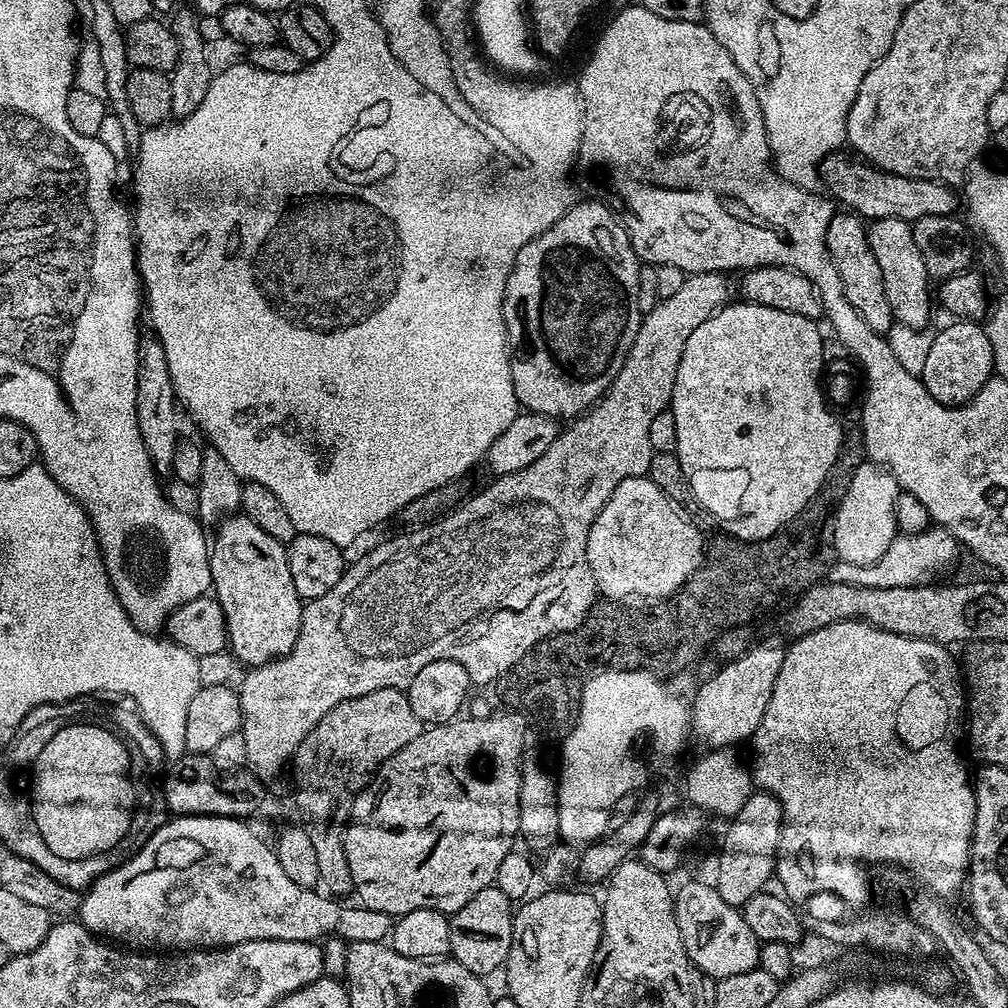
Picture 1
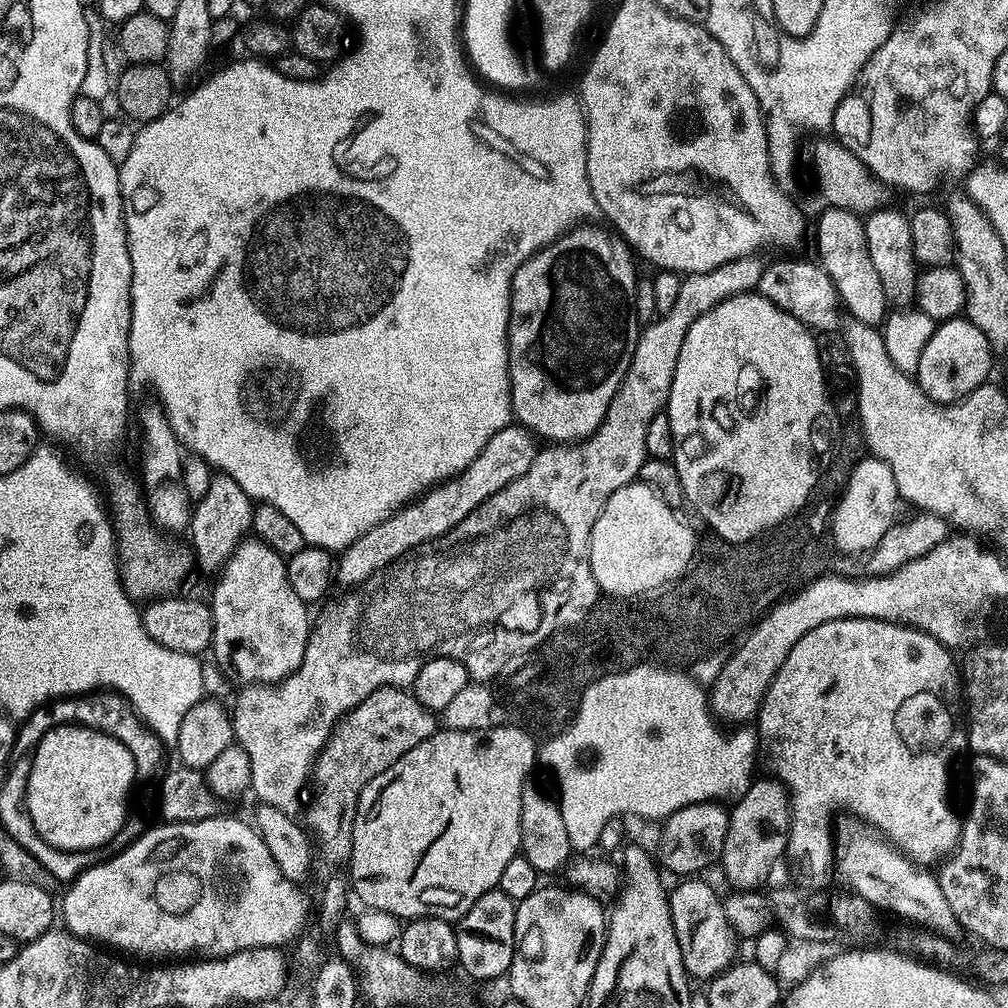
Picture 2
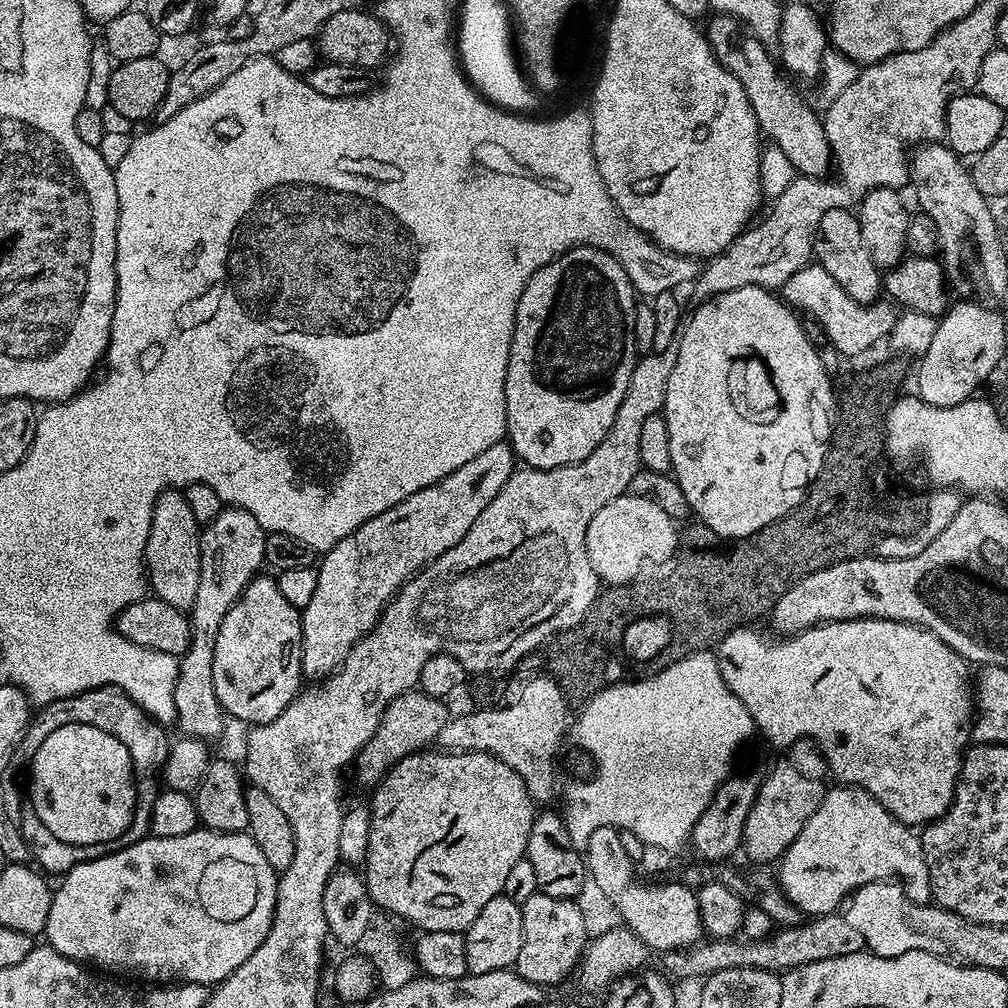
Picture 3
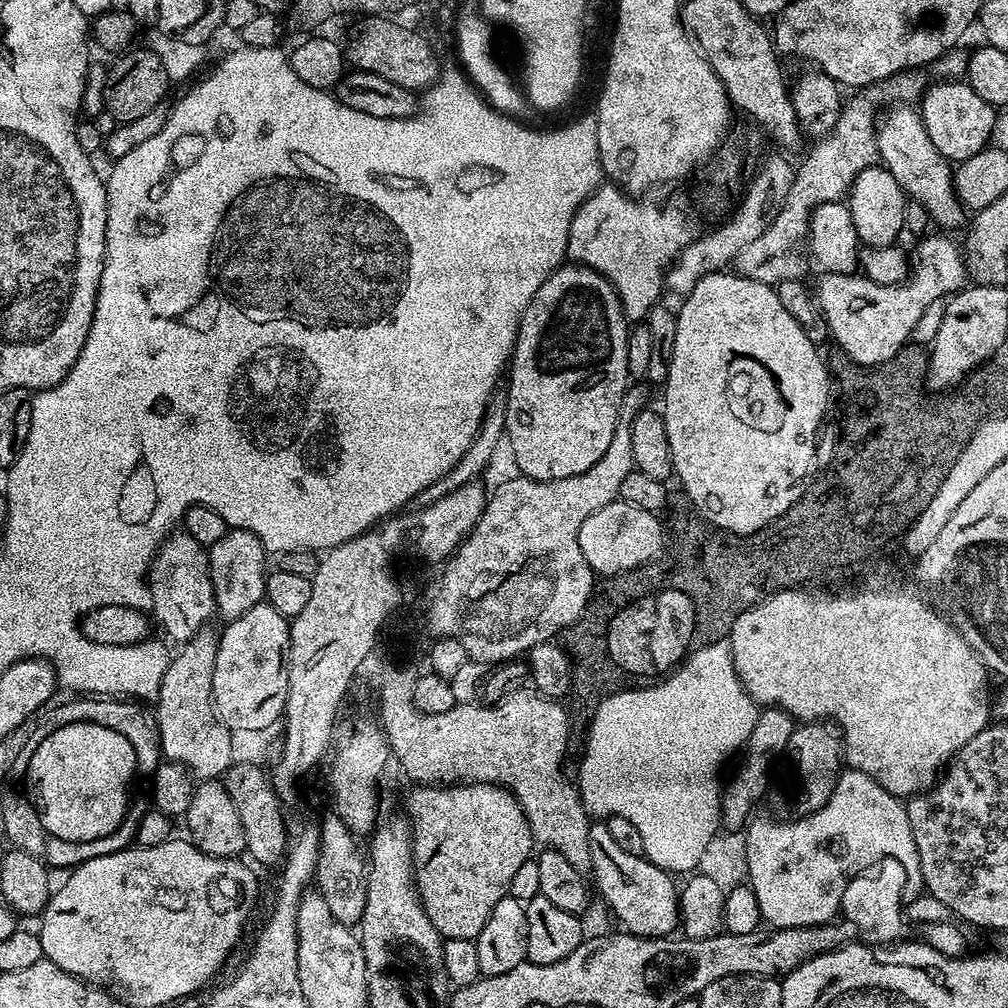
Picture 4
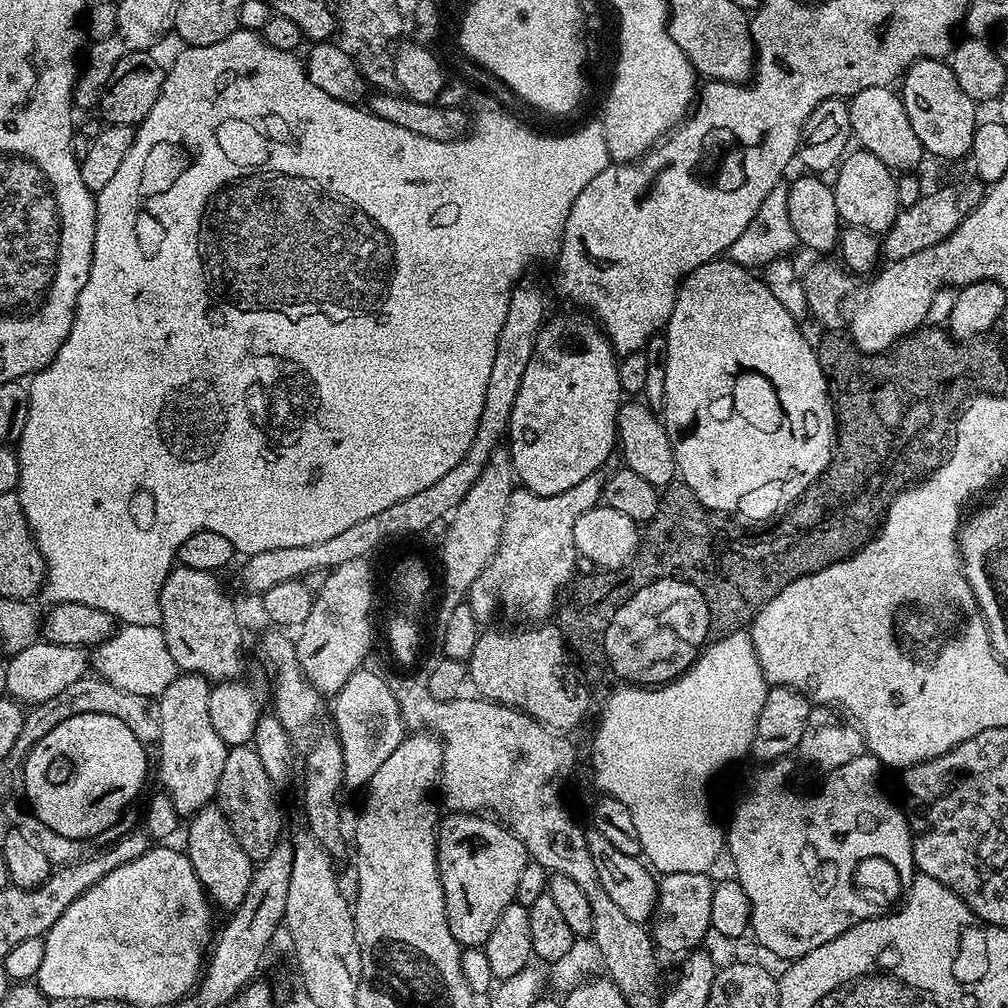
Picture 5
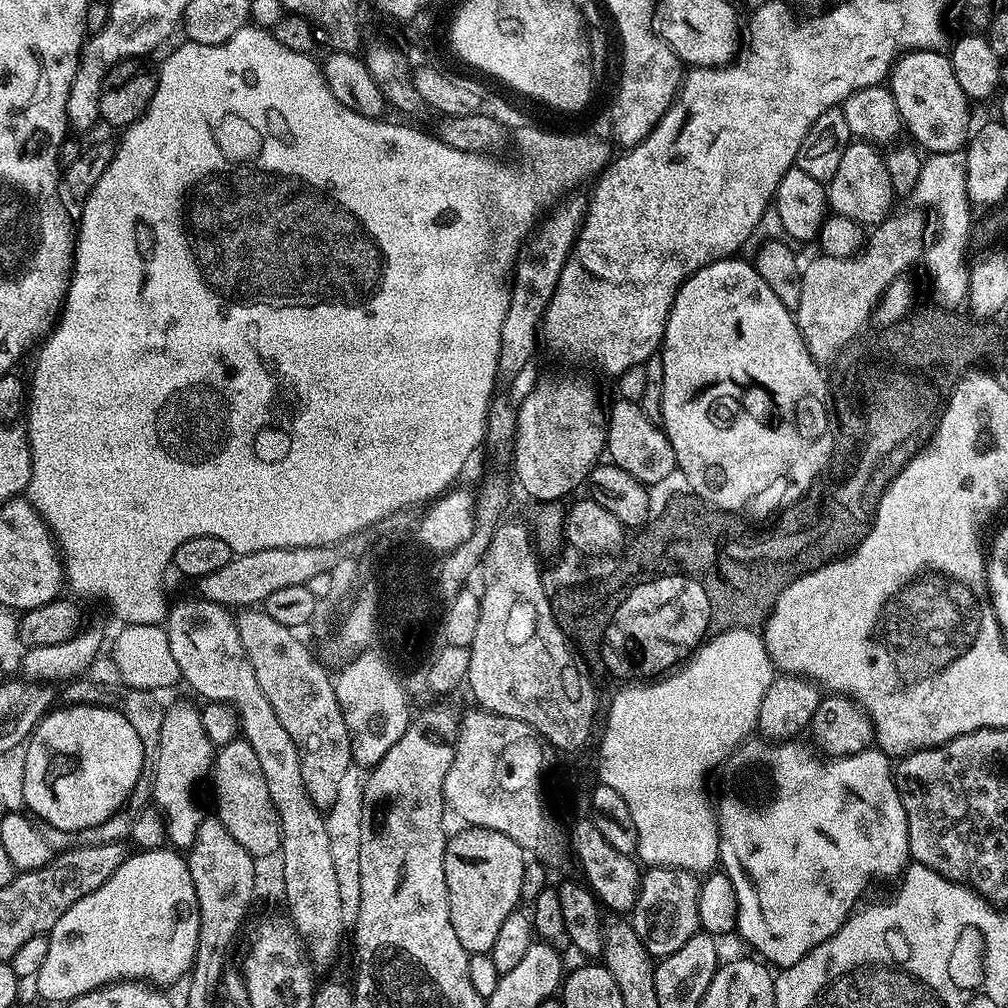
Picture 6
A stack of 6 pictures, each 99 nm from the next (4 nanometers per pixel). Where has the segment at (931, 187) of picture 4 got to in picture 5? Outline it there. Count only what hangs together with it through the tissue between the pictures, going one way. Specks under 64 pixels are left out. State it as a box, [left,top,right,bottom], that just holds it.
[847,86,925,170]

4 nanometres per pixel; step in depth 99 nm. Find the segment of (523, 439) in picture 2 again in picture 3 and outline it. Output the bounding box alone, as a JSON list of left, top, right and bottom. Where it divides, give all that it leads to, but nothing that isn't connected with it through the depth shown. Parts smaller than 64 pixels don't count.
[300,442,518,678]

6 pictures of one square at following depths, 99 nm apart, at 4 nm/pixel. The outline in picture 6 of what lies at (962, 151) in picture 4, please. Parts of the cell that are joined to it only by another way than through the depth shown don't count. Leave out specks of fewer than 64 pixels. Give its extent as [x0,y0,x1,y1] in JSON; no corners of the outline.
[890,50,970,153]

